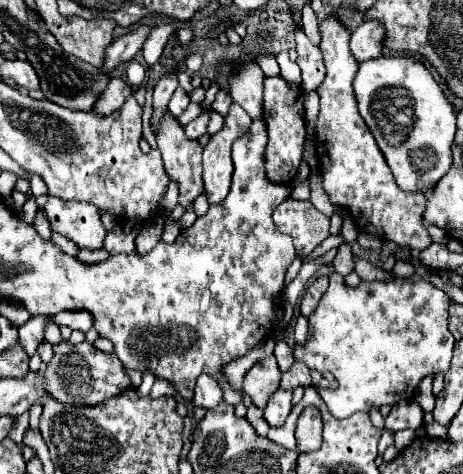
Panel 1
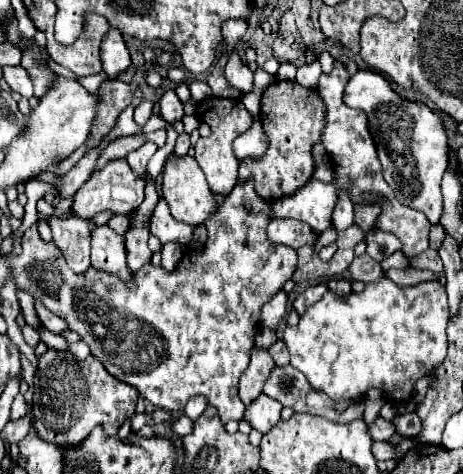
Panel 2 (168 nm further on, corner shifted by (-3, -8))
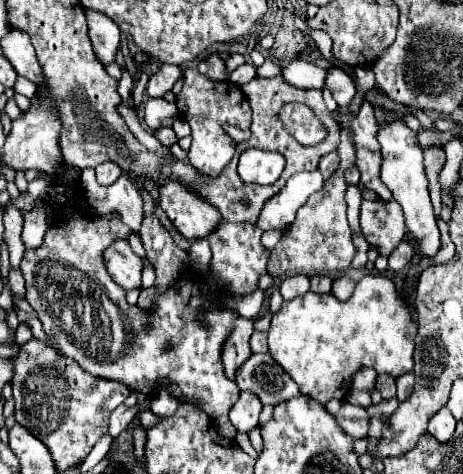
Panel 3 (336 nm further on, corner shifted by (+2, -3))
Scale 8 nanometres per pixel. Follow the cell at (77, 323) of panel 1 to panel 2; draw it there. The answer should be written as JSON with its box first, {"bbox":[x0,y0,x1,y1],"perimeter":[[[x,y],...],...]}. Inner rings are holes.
{"bbox":[34,300,68,334],"perimeter":[[[34,300],[34,308],[36,308],[36,316],[40,318],[40,322],[42,322],[50,332],[60,334],[62,330],[68,330],[66,322],[62,322],[62,318],[54,316],[54,314],[52,314],[40,300]]]}

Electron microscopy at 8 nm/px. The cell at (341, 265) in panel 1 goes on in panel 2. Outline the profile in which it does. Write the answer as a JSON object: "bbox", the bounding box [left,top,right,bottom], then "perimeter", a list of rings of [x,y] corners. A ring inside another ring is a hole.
{"bbox":[348,254,386,282],"perimeter":[[[368,254],[358,256],[358,258],[352,262],[352,266],[350,266],[350,270],[348,270],[348,272],[352,274],[352,278],[354,278],[354,280],[362,280],[362,282],[380,280],[380,278],[384,278],[384,276],[386,276],[386,274],[382,272],[380,264],[378,264],[376,260],[372,260]]]}

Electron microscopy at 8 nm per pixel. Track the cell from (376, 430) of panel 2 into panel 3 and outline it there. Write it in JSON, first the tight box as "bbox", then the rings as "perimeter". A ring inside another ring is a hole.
{"bbox":[325,401,369,439],"perimeter":[[[329,401],[325,403],[327,411],[337,419],[337,423],[343,427],[347,435],[353,439],[363,439],[369,433],[369,413],[367,409],[355,407],[347,401]]]}

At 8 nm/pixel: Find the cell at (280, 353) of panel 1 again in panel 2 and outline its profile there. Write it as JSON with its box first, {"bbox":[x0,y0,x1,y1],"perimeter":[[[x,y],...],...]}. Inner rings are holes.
{"bbox":[268,340,288,366],"perimeter":[[[276,340],[270,348],[268,348],[268,352],[270,352],[270,356],[272,356],[272,360],[276,362],[276,366],[284,366],[284,364],[288,364],[288,350],[286,350],[286,346],[282,344],[282,340]]]}

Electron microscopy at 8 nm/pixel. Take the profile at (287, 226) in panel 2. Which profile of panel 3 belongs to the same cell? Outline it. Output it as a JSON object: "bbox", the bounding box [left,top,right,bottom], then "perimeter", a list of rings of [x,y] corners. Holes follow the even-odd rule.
{"bbox":[261,229,283,249],"perimeter":[[[269,229],[269,231],[265,231],[265,233],[263,233],[261,243],[263,243],[263,247],[273,249],[273,247],[281,241],[281,237],[283,237],[283,231],[281,231],[281,229]]]}

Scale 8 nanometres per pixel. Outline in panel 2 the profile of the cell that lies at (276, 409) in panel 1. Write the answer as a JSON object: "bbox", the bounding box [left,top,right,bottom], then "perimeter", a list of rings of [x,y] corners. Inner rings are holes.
{"bbox":[244,394,282,434],"perimeter":[[[262,394],[244,410],[244,420],[248,420],[248,424],[254,430],[266,434],[280,420],[280,410],[282,410],[282,404]]]}

